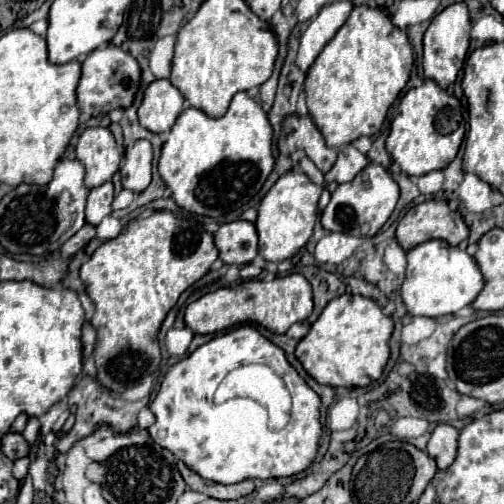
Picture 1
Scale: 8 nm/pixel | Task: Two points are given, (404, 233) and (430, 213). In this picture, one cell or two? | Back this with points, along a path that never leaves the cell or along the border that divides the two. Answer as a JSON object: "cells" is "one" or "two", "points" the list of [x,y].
{"cells":"one","points":[[420,226]]}

